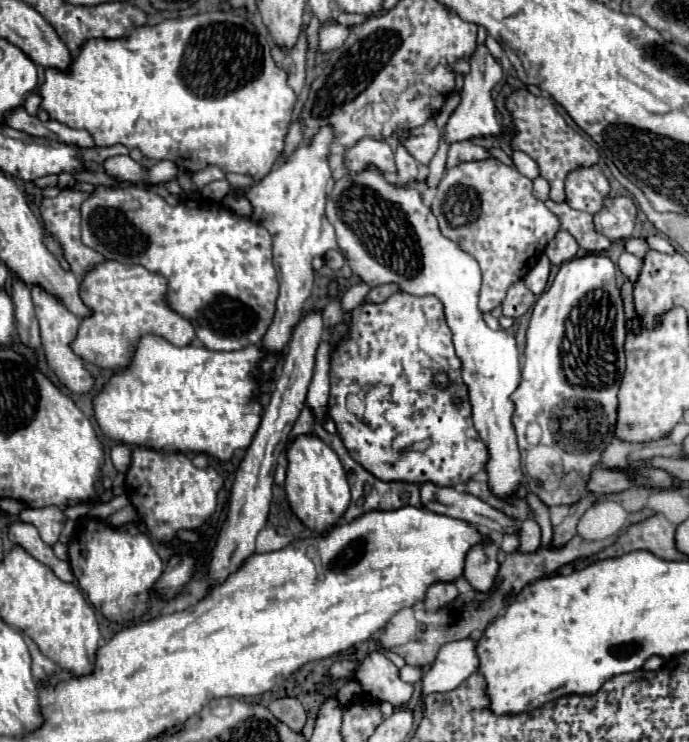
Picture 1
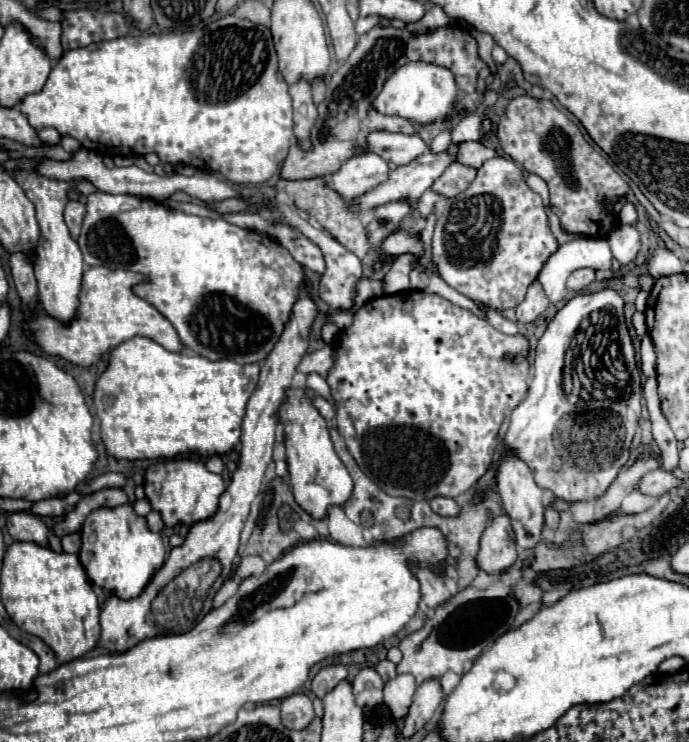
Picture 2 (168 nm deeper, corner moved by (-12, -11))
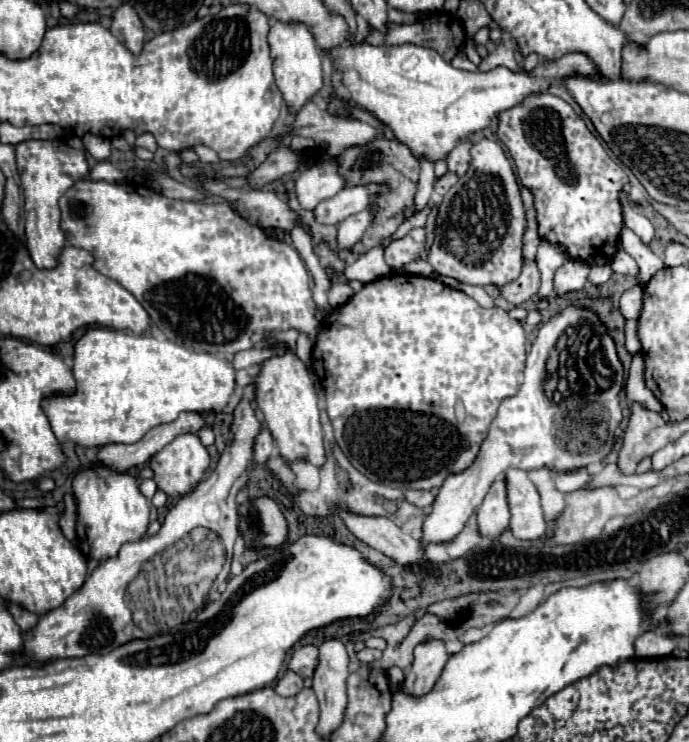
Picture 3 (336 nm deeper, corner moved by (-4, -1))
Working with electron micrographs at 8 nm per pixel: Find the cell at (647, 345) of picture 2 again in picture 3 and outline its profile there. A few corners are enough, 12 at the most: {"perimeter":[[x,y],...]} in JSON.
{"perimeter":[[632,358],[626,396],[662,414],[662,404],[644,384],[644,358]]}

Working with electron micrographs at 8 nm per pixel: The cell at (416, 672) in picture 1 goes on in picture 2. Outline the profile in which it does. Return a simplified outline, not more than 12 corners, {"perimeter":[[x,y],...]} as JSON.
{"perimeter":[[398,674],[384,684],[384,702],[396,720],[408,714],[416,680]]}

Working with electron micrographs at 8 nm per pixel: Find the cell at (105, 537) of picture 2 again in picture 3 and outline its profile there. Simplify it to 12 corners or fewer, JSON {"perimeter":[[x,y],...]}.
{"perimeter":[[102,466],[74,478],[76,540],[104,562],[146,536],[138,480]]}

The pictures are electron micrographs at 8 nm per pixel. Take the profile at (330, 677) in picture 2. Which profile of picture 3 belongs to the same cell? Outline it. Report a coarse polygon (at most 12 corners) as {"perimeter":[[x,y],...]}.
{"perimeter":[[316,646],[292,654],[290,670],[312,678],[318,662]]}

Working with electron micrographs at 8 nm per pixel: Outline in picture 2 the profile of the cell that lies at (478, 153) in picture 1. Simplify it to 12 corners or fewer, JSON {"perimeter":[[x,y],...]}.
{"perimeter":[[452,162],[430,188],[452,198],[476,176],[474,168]]}

